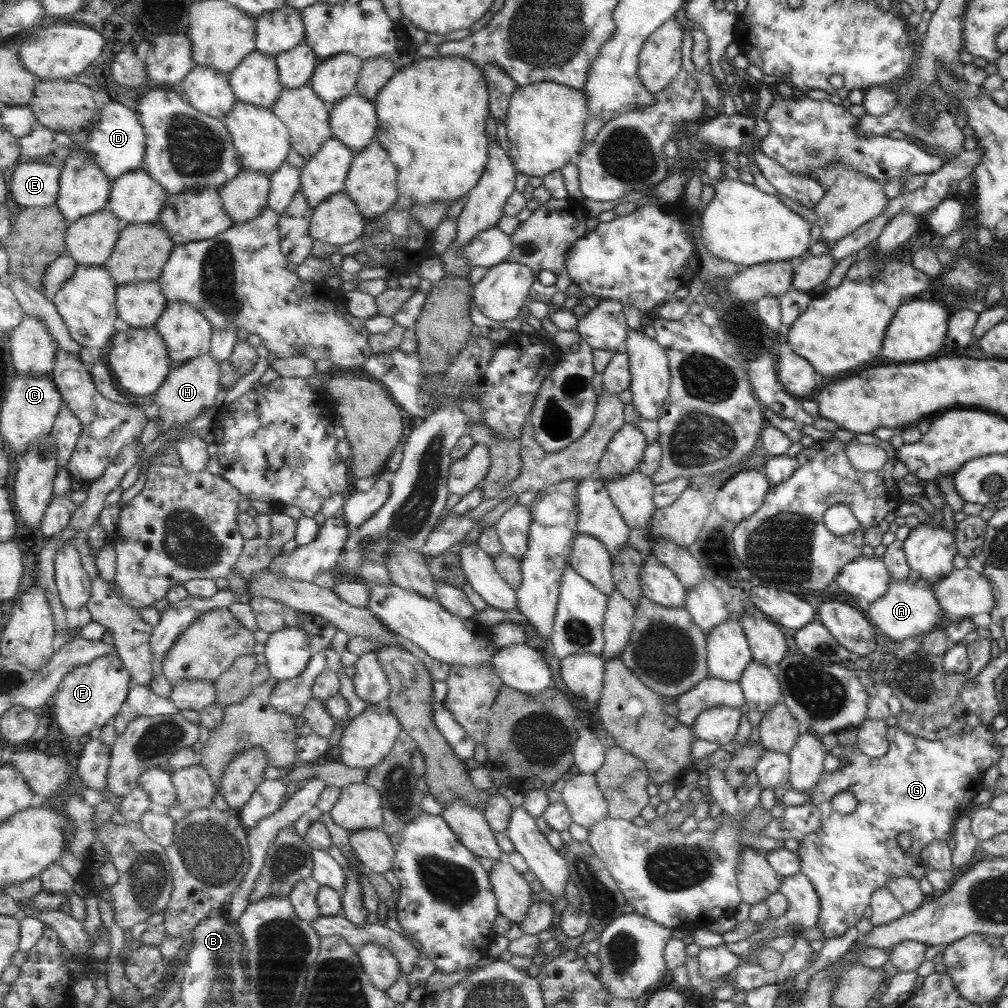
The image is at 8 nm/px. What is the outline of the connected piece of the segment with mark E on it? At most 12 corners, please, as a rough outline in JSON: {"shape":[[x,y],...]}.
{"shape":[[21,161],[10,193],[22,209],[55,205],[61,171]]}

